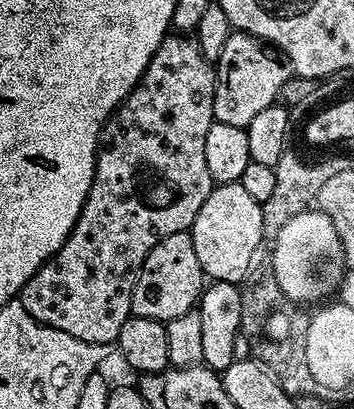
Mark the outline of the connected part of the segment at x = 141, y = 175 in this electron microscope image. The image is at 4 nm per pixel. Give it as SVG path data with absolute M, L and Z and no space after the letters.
M170 33L159 45L159 49L151 57L143 77L135 85L135 89L125 98L125 102L113 112L113 116L105 123L105 129L101 132L101 146L97 152L97 164L95 165L95 177L91 185L91 193L87 195L87 201L79 215L79 221L75 223L75 229L67 237L67 241L58 249L56 255L36 271L25 283L21 290L20 301L35 317L35 321L42 323L44 327L54 327L60 331L71 333L71 337L79 337L79 341L88 343L100 343L102 345L116 344L123 323L129 319L133 309L133 290L137 284L137 278L141 272L143 261L147 261L147 253L163 241L163 237L171 237L171 233L189 231L193 226L199 209L203 209L203 201L212 193L215 186L211 173L207 169L207 153L203 153L203 145L207 141L207 129L211 129L214 123L213 98L217 88L217 72L214 64L199 49L196 38L185 33Z

